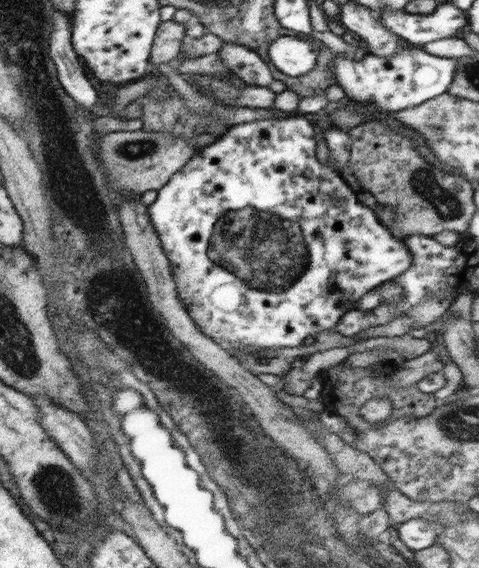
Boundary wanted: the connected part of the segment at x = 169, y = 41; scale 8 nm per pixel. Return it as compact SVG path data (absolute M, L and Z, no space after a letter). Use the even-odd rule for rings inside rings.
M168 20L162 23L158 29L158 37L155 38L154 49L151 51L150 64L174 62L180 55L186 28L184 24Z

